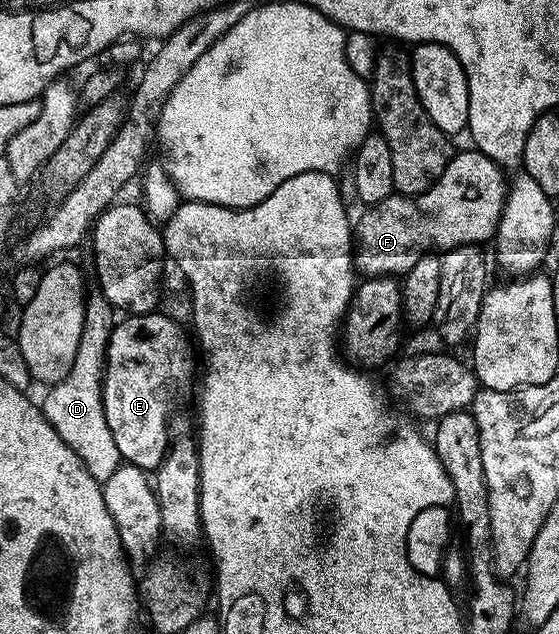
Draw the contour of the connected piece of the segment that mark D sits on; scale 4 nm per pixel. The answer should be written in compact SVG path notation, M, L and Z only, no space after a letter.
M95 291L92 297L90 294L86 303L85 323L81 327L77 351L71 355L69 375L46 390L41 408L53 431L57 431L57 435L61 435L61 439L77 451L89 475L104 483L121 464L117 443L113 443L113 431L109 431L109 423L105 421L103 406L103 369L107 365L107 344L117 324L117 313L99 291Z

